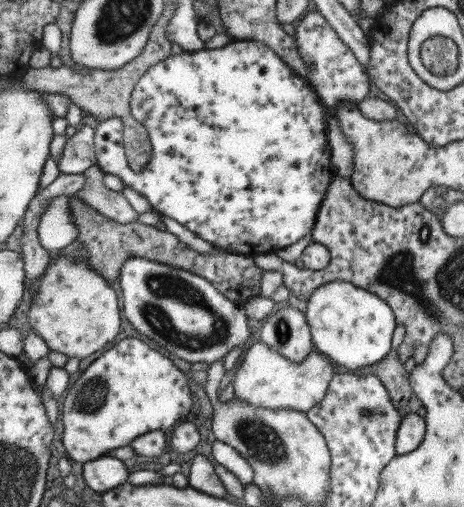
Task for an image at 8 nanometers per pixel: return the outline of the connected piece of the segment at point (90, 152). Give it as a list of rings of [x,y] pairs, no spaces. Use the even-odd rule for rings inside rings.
[[[80,125],[67,139],[65,151],[58,161],[59,174],[75,175],[86,172],[98,163],[95,143],[96,128]]]

